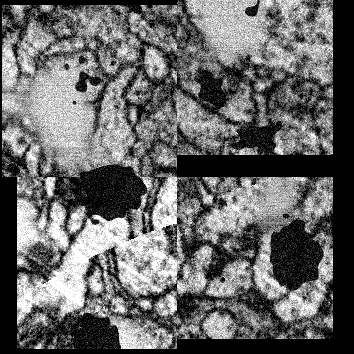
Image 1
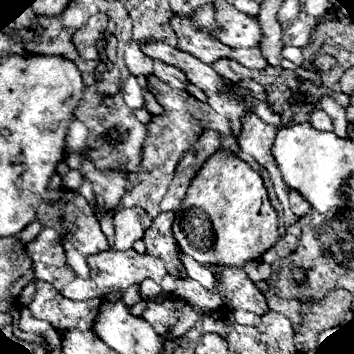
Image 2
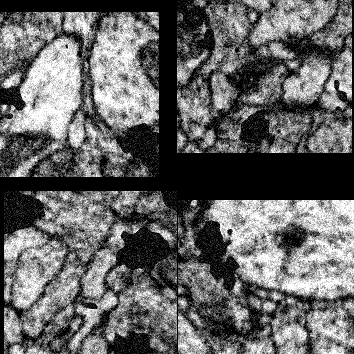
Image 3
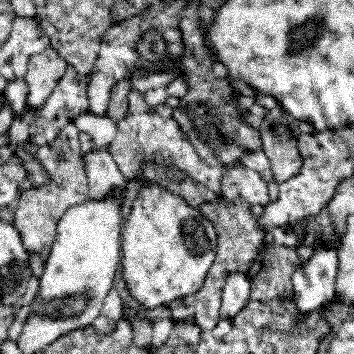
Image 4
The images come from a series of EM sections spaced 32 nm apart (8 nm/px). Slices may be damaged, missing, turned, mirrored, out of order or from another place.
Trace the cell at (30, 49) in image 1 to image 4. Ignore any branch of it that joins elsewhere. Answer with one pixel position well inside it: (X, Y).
(26, 37)

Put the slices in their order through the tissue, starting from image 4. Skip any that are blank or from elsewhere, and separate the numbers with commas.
4, 3, 2, 1

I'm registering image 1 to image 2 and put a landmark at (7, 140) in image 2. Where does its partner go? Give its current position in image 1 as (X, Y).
(280, 18)

